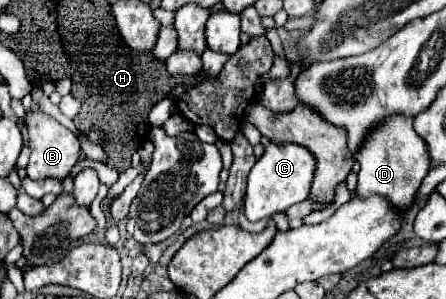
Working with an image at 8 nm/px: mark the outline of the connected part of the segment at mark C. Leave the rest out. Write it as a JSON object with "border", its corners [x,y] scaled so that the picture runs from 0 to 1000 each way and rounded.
{"border":[[[605,478],[556,585],[556,639],[547,666],[547,712],[556,739],[583,739],[592,726],[610,726],[623,706],[637,712],[646,692],[691,666],[700,592],[704,592],[704,525],[695,518],[695,505],[659,478],[641,485]]]}

